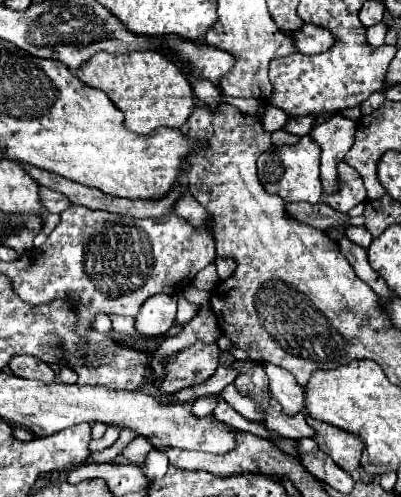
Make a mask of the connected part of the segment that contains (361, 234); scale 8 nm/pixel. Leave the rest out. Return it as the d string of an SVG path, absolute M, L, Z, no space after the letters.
M347 227L345 229L345 237L349 239L349 241L353 241L355 245L359 245L359 247L363 247L363 249L367 249L369 247L369 243L371 243L371 233L365 229L365 227Z

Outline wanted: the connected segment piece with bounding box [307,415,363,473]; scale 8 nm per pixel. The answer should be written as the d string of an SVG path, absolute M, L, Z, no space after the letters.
M307 415L307 423L315 429L315 443L321 451L325 451L343 471L353 473L359 467L363 443L353 433L347 433L343 429L331 427L329 423L311 419Z

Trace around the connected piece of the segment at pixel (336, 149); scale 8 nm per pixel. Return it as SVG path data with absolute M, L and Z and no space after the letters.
M341 113L315 125L309 137L321 147L321 181L327 193L337 189L337 163L345 157L355 141L357 123L345 119Z

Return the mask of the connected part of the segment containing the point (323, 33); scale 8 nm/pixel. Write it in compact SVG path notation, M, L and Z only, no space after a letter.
M303 25L301 31L291 33L299 53L307 53L307 55L315 55L315 53L323 53L329 47L333 47L335 37L331 35L331 31L319 27L319 25Z

